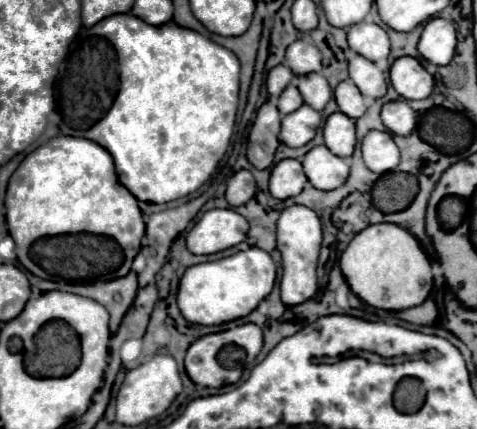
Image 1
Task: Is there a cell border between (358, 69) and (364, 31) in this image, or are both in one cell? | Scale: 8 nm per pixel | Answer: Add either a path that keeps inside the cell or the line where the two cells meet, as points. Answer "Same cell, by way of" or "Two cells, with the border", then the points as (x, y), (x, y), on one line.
Two cells, with the border (353, 53), (360, 54), (361, 56), (367, 58), (367, 60), (371, 60), (371, 62), (379, 64)

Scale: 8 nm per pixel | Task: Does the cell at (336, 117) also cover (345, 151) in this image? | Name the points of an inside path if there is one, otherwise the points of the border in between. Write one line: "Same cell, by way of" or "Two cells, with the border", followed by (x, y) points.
Same cell, by way of (335, 136)

